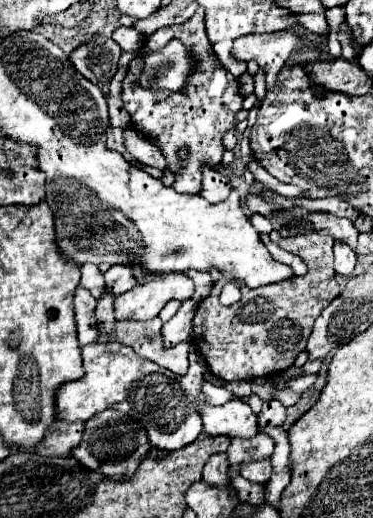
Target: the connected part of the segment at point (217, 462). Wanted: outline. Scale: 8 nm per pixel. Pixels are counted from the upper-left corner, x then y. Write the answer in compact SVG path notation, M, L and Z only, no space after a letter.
M218 453L218 455L212 455L206 465L204 465L204 471L202 471L202 481L210 487L218 487L218 489L224 489L230 485L230 479L228 479L228 463L226 463L226 455L224 453Z

